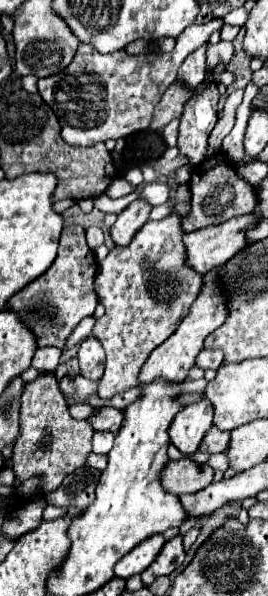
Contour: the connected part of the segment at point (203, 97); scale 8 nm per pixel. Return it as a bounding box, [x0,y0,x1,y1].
[178,84,218,164]

